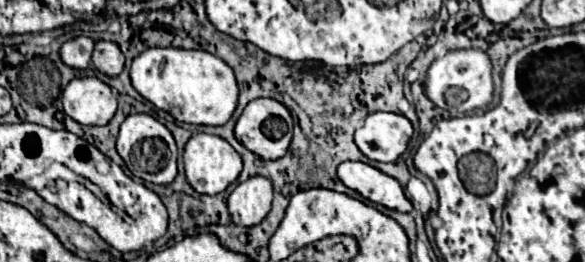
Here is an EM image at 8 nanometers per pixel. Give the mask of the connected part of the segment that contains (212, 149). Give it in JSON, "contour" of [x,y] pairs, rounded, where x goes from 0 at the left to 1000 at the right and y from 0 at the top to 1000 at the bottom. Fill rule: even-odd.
{"contour":[[[335,508],[318,546],[315,645],[318,645],[318,683],[332,714],[332,729],[349,737],[349,744],[369,744],[369,737],[379,737],[393,698],[403,691],[403,676],[414,653],[414,607],[386,531],[373,515]]]}

